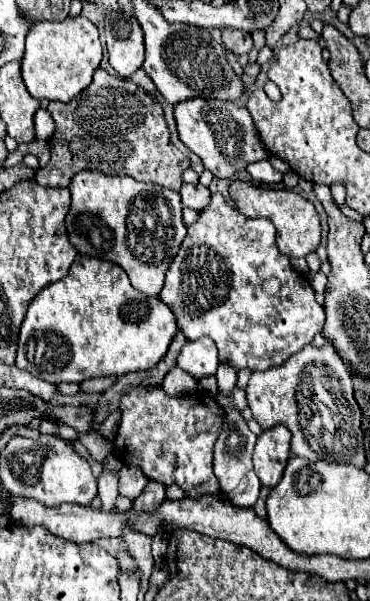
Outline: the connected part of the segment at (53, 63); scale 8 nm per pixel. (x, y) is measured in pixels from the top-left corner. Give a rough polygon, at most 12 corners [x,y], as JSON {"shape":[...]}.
{"shape":[[83,16],[27,32],[21,74],[37,100],[69,102],[101,62]]}

